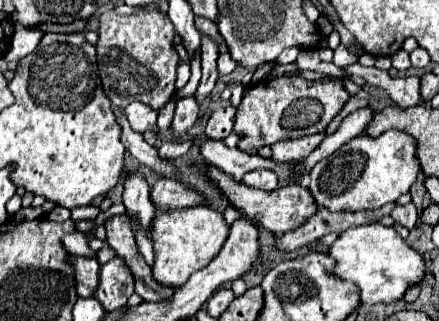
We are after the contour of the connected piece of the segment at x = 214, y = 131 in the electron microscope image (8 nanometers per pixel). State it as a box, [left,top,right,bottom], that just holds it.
[205,105,237,139]

